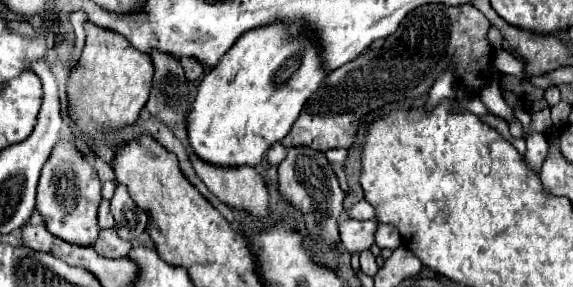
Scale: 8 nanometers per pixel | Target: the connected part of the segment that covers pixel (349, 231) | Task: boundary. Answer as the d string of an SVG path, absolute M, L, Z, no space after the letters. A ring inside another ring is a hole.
M340 220L340 238L348 252L364 252L374 244L374 232L376 232L376 220Z

